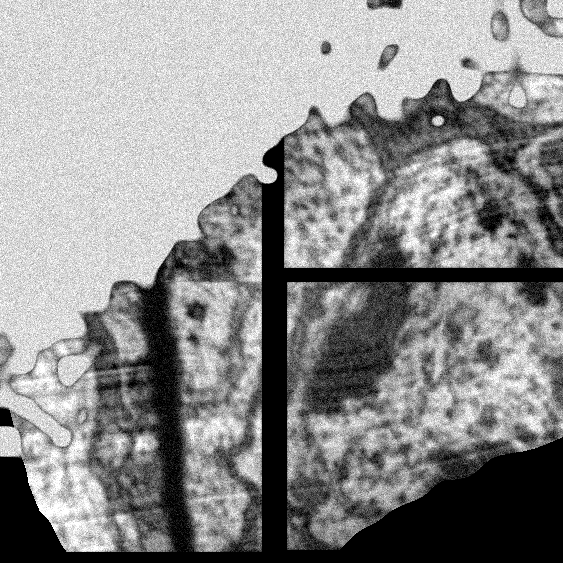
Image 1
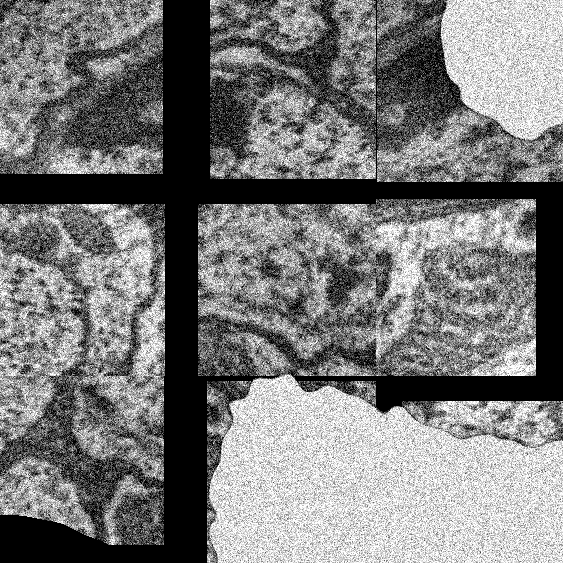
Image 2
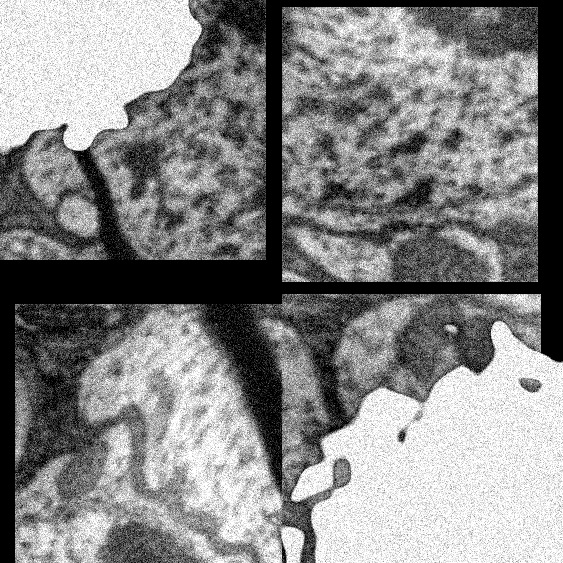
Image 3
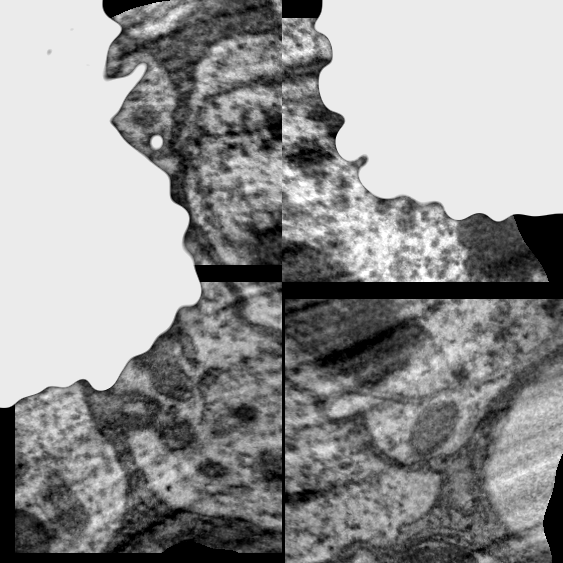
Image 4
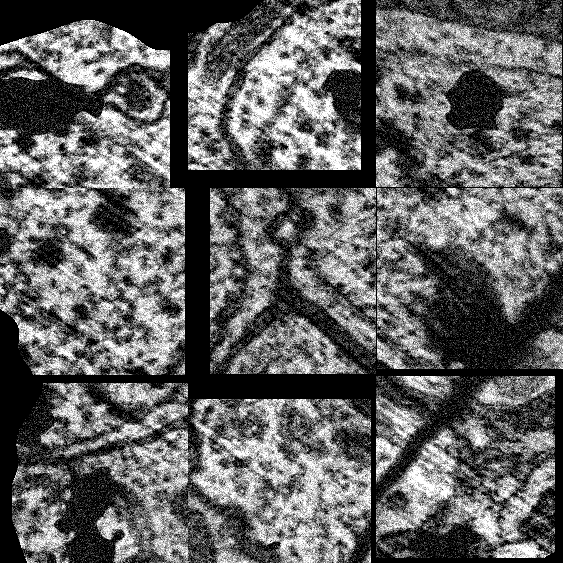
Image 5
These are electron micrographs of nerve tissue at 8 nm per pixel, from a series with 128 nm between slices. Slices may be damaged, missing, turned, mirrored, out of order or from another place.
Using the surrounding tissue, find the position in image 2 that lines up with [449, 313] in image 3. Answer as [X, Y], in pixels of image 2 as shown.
[72, 217]

